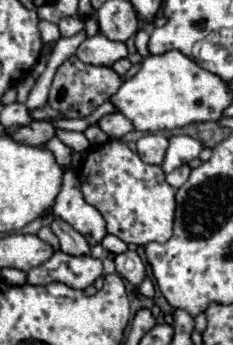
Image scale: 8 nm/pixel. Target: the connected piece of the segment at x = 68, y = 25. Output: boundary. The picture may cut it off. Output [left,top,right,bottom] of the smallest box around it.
[58,16,84,36]

